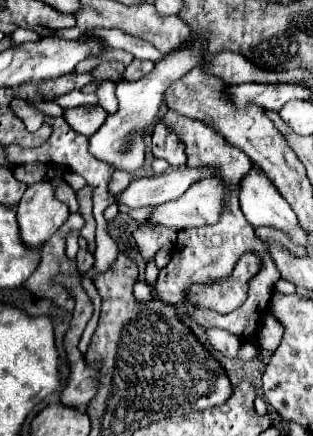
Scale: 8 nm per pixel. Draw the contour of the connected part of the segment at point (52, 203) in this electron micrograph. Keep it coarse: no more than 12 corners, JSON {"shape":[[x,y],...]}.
{"shape":[[50,180],[26,188],[16,212],[36,248],[68,218]]}

